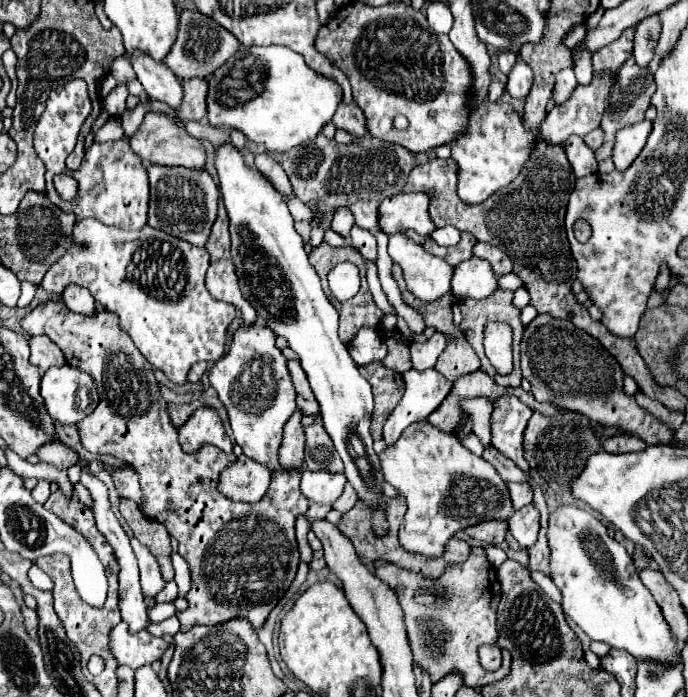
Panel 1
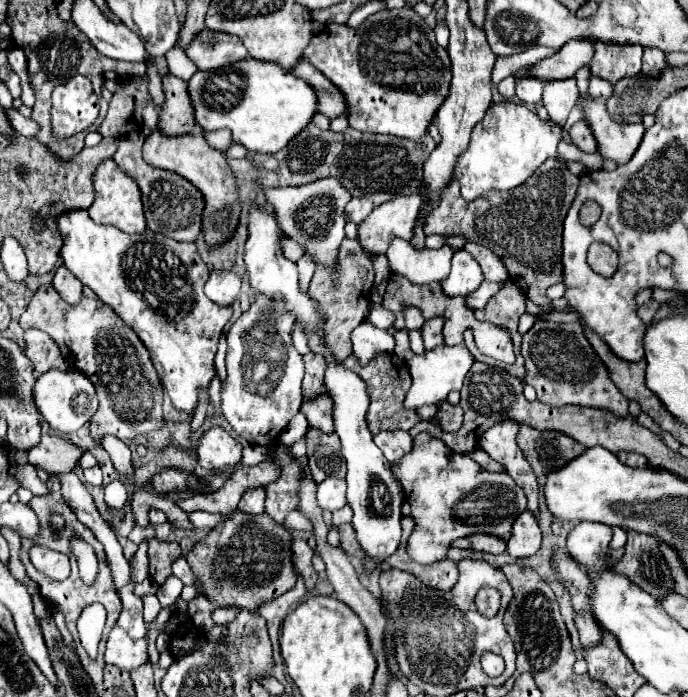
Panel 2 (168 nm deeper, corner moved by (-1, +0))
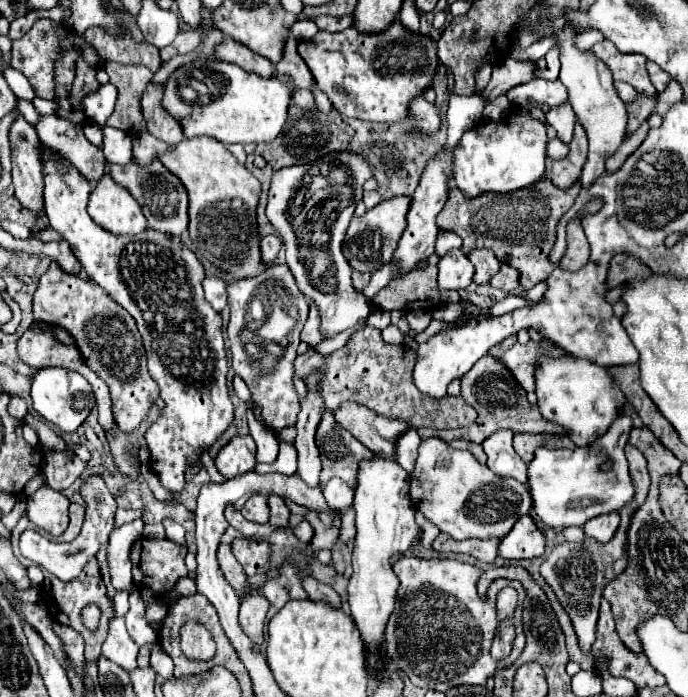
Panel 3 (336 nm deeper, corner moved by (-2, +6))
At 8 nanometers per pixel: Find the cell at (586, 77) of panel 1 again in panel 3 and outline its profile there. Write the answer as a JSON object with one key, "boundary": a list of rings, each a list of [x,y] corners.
{"boundary":[[[617,82],[617,94],[625,104],[633,104],[637,100],[637,90],[625,82]]]}

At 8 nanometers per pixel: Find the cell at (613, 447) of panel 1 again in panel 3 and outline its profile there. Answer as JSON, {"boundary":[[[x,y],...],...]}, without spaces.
{"boundary":[[[627,444],[625,446],[625,456],[629,462],[629,474],[633,478],[635,484],[635,496],[633,500],[619,512],[621,514],[621,524],[613,536],[613,540],[609,540],[607,544],[589,544],[589,536],[585,536],[583,542],[563,542],[559,546],[553,548],[553,552],[545,558],[545,562],[541,564],[539,572],[543,576],[543,580],[553,588],[559,604],[565,608],[565,612],[569,614],[577,640],[579,640],[579,648],[585,656],[591,656],[591,648],[595,642],[595,628],[597,628],[597,618],[599,618],[599,606],[601,606],[601,598],[603,598],[603,588],[617,578],[619,574],[623,574],[623,570],[627,568],[627,528],[631,522],[631,516],[635,514],[635,510],[645,502],[647,494],[649,494],[649,472],[645,466],[645,456],[635,450],[635,446]]]}

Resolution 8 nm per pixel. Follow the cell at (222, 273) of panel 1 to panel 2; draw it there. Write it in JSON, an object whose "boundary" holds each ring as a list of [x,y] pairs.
{"boundary":[[[234,270],[210,272],[210,278],[204,286],[204,292],[216,304],[232,304],[240,294],[242,280],[244,278],[240,278],[240,274]]]}

